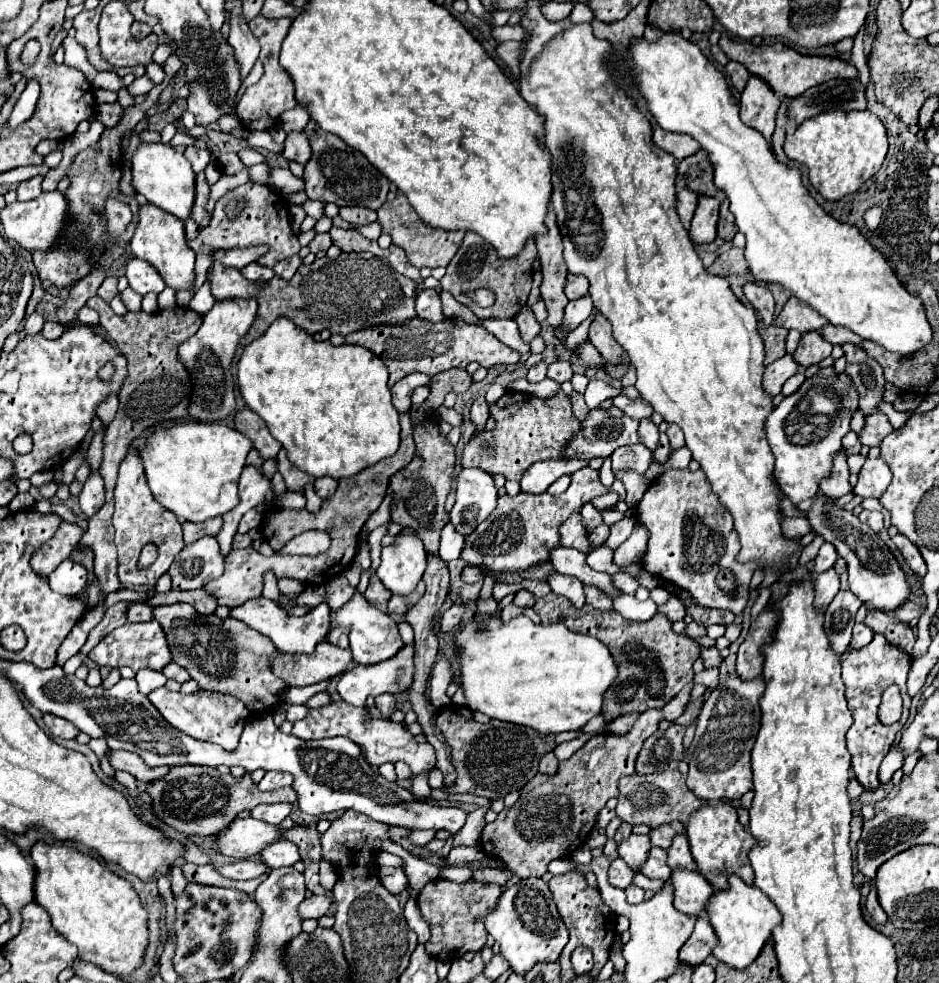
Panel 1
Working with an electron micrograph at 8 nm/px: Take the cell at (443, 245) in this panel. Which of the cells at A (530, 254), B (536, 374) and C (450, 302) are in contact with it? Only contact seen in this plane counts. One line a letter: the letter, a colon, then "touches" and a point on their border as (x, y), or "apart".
A: touches (456, 251)
B: apart
C: apart

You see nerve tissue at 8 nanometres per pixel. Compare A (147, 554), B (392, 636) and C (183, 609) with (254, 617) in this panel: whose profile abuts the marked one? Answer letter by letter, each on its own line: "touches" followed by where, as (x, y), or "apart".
A: apart
B: touches (329, 619)
C: touches (257, 630)

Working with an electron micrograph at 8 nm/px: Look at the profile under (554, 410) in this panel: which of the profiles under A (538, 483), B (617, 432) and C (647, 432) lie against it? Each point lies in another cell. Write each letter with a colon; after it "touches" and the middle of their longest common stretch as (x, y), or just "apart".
A: touches (537, 462)
B: touches (571, 440)
C: apart

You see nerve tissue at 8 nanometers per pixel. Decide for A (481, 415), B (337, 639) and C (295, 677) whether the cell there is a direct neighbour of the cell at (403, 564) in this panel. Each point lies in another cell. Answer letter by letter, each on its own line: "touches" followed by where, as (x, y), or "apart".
A: apart
B: apart
C: apart

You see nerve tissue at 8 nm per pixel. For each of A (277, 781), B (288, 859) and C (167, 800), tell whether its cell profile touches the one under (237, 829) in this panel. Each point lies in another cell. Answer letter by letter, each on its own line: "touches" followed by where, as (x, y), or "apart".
A: apart
B: touches (268, 845)
C: touches (227, 826)

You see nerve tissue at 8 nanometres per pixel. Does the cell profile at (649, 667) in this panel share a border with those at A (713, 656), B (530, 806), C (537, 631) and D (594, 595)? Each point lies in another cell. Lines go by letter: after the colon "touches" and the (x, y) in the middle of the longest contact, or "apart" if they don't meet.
A: touches (697, 651)
B: touches (668, 701)
C: touches (602, 643)
D: touches (599, 608)

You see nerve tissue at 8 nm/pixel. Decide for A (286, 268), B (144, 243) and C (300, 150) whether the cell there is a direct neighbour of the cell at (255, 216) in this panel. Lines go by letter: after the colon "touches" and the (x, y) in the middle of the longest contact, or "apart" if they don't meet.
A: touches (285, 258)
B: touches (193, 269)
C: apart

